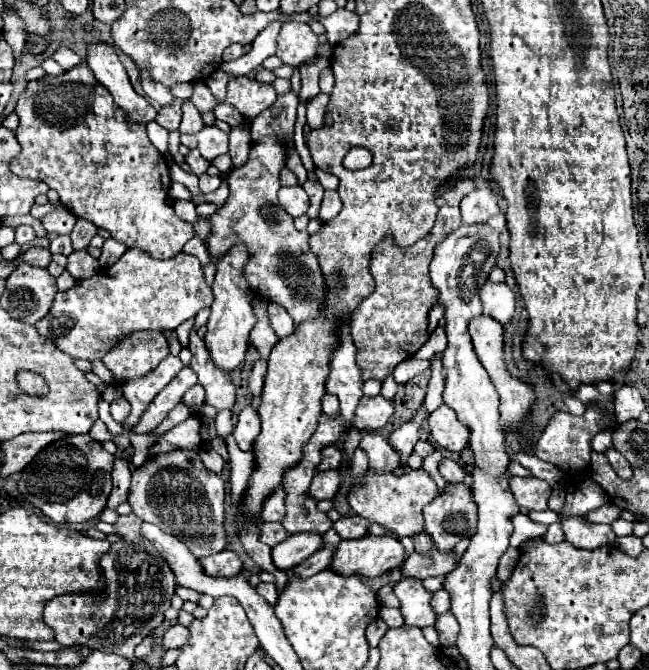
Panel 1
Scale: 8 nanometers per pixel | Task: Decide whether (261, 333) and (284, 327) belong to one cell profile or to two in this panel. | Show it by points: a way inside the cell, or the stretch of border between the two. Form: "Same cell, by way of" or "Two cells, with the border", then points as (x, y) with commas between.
Two cells, with the border (270, 303), (268, 304), (267, 309), (270, 326), (272, 327), (272, 330), (274, 330), (276, 336), (279, 339)

